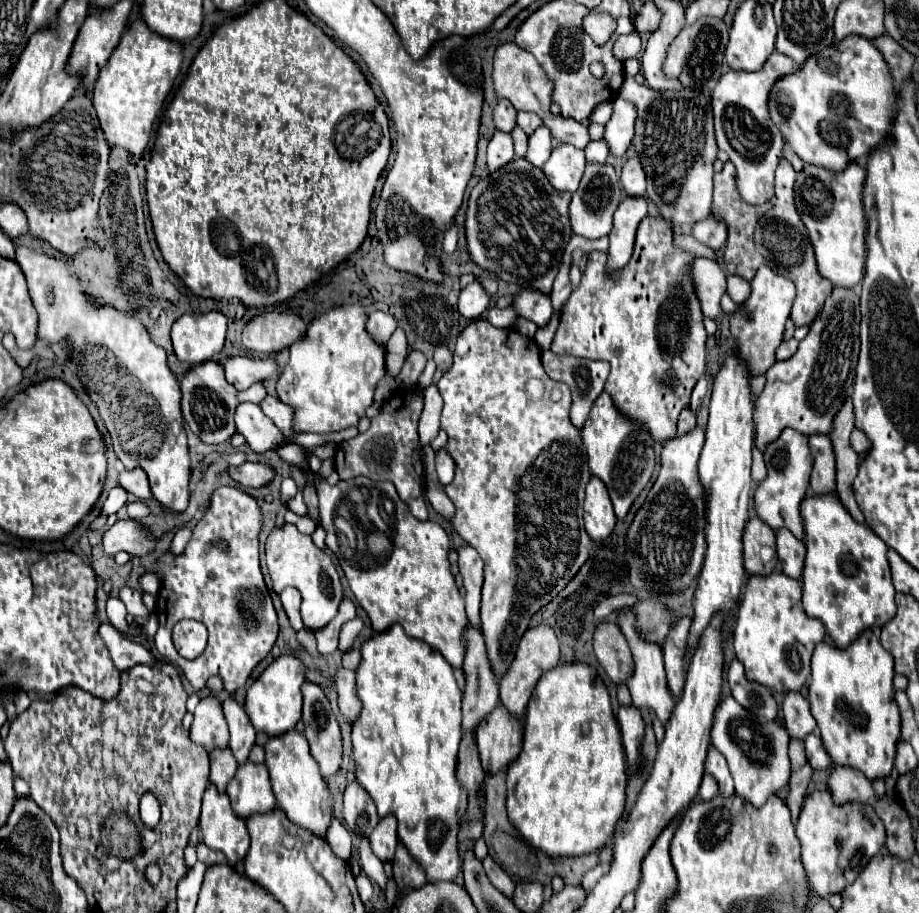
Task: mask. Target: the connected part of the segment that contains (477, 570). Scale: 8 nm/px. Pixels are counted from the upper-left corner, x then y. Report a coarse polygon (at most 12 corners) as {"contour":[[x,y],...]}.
{"contour":[[458,547],[466,613],[480,627],[484,563],[474,547]]}

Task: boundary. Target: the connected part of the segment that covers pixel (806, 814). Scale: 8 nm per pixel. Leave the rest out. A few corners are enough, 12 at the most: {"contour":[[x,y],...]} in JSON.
{"contour":[[804,799],[796,823],[818,897],[842,893],[886,843],[876,813]]}

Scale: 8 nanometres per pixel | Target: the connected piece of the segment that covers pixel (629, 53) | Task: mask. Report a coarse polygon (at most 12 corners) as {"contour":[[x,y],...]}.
{"contour":[[620,35],[612,53],[620,63],[636,57],[642,49],[640,35]]}

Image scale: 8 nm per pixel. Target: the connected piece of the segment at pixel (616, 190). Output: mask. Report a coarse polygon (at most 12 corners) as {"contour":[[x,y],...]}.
{"contour":[[610,163],[586,165],[570,203],[572,231],[600,239],[622,191]]}

